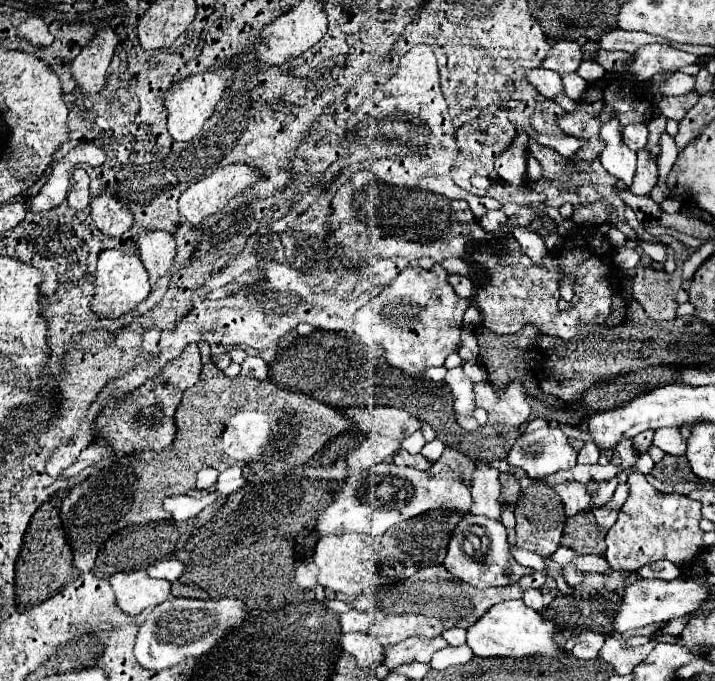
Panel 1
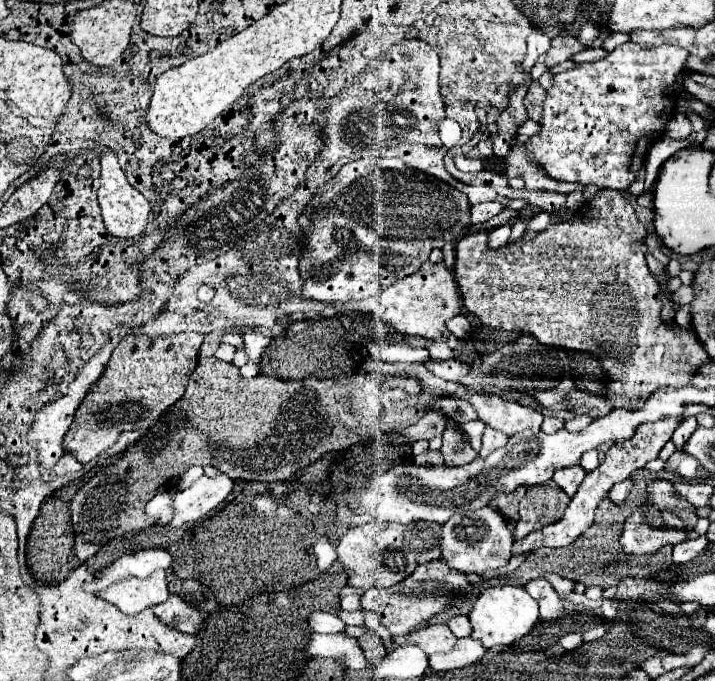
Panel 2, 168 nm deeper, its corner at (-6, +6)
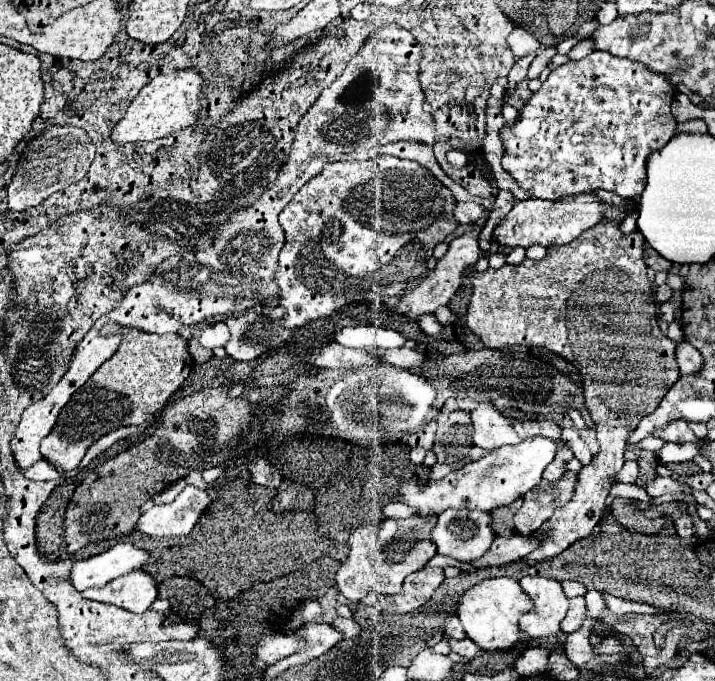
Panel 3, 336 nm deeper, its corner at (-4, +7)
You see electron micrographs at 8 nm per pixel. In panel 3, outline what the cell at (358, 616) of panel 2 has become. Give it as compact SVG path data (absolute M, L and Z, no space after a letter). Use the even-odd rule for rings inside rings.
M337 616L331 626L333 626L335 630L339 630L339 632L343 634L343 638L353 638L353 636L357 636L357 634L361 632L359 624L357 624L353 618L341 618L341 616Z

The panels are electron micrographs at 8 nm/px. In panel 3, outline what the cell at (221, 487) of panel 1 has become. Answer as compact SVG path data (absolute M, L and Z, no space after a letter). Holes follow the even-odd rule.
M187 486L171 504L153 506L145 512L135 530L149 538L165 538L165 536L183 536L193 530L201 512L211 504L207 492Z

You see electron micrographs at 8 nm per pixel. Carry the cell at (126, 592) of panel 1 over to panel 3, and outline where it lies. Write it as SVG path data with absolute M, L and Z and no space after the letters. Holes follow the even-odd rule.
M137 570L111 580L103 588L87 588L83 592L83 598L113 604L123 610L141 614L157 598L157 582L143 570Z

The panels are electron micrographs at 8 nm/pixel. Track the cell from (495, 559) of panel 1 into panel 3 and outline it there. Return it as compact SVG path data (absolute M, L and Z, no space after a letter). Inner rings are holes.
M445 510L439 514L431 536L437 544L437 554L459 562L481 558L495 538L491 514L469 510Z

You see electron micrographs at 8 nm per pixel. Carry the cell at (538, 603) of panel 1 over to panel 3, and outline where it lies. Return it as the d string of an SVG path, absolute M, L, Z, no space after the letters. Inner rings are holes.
M525 576L519 580L523 592L533 600L533 608L521 616L521 630L529 638L553 638L561 632L559 624L567 614L569 600L561 582L541 576Z

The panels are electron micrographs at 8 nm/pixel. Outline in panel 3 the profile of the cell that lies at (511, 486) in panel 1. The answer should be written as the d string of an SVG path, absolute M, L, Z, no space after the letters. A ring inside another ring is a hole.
M513 506L497 508L491 514L491 518L493 518L493 532L499 534L499 536L511 536L515 532L513 530L513 514L515 514Z

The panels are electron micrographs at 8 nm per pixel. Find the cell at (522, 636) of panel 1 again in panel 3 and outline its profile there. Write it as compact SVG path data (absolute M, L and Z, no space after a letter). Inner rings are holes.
M487 578L475 586L471 586L461 598L457 606L457 616L463 624L467 638L471 638L483 650L513 650L521 640L519 618L529 612L533 602L521 590L519 582L513 578Z

